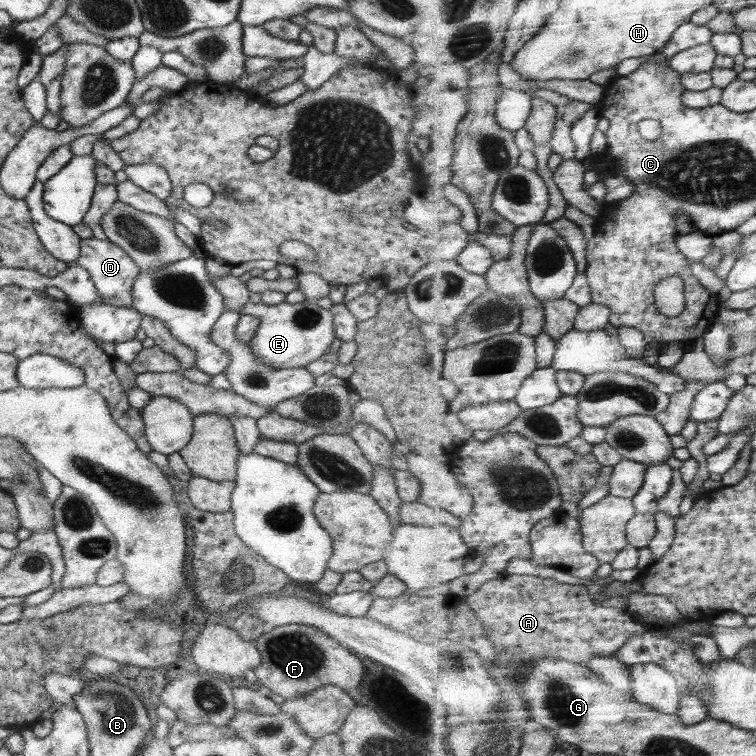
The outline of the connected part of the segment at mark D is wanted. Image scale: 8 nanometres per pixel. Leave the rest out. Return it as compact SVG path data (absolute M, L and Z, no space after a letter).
M82 238L80 242L80 254L75 264L88 272L102 303L122 307L133 306L132 286L137 282L141 269L120 246L109 239Z

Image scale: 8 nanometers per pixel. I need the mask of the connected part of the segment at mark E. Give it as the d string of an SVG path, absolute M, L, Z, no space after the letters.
M316 300L304 301L299 304L282 302L277 306L265 306L261 303L253 304L248 302L241 307L242 315L252 315L260 318L260 326L256 334L249 341L252 351L256 353L256 359L271 368L297 368L306 367L329 351L330 344L334 340L334 314L322 306L318 306Z

